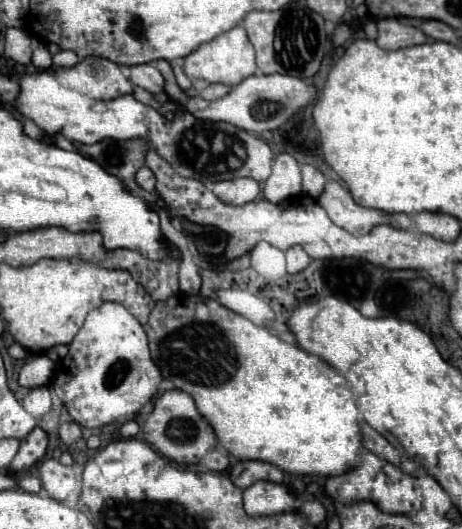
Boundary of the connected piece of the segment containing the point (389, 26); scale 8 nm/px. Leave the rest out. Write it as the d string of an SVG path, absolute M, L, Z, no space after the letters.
M380 19L378 21L378 47L382 49L404 49L404 47L414 47L414 45L424 45L428 41L428 35L414 27L414 25L404 25L398 19Z

